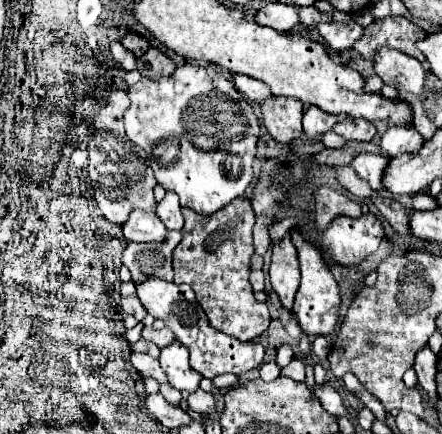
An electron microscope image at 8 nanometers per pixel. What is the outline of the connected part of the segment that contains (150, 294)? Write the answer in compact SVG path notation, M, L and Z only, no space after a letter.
M147 277L143 283L137 283L135 287L137 287L135 293L141 305L147 309L147 313L151 313L155 319L163 319L167 327L171 327L171 331L177 335L177 339L185 347L189 347L191 367L199 375L207 379L215 379L217 375L225 375L225 373L233 373L233 375L247 373L261 365L265 357L265 347L259 343L241 343L235 341L233 337L227 337L225 333L211 329L211 325L207 325L207 315L197 305L195 293L189 289L189 285L175 285L159 277Z

